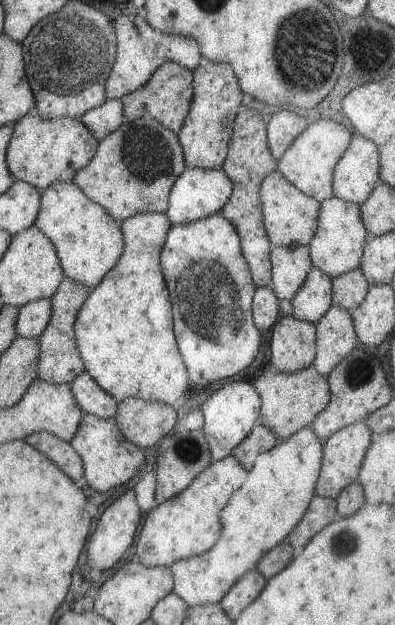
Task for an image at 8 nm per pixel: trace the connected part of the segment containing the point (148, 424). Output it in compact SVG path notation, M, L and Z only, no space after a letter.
M130 397L117 402L116 414L113 419L119 424L121 433L126 440L140 448L146 446L150 448L172 430L174 422L176 422L176 411L169 404Z

